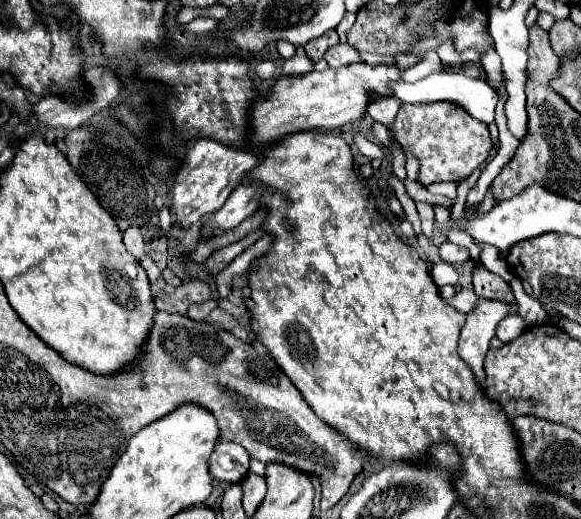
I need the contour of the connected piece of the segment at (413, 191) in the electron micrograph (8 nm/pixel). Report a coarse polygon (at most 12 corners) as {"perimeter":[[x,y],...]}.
{"perimeter":[[407,178],[404,186],[414,201],[453,205],[444,196],[431,194],[426,187]]}

